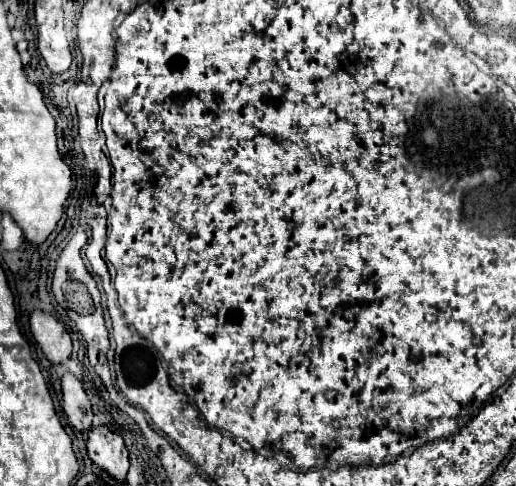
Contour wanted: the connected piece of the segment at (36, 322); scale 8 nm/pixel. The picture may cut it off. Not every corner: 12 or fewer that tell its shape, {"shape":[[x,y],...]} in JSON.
{"shape":[[31,313],[31,333],[53,363],[71,357],[65,325],[49,313]]}

